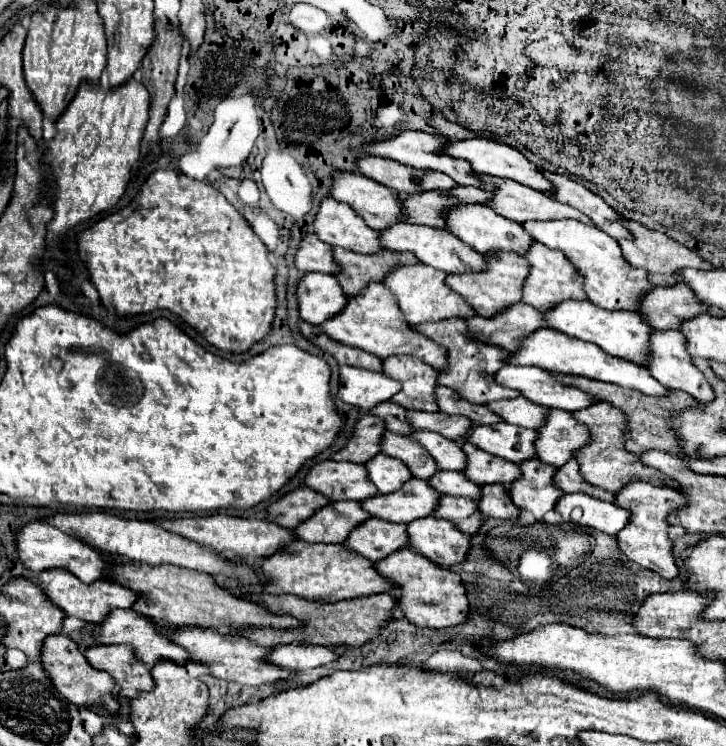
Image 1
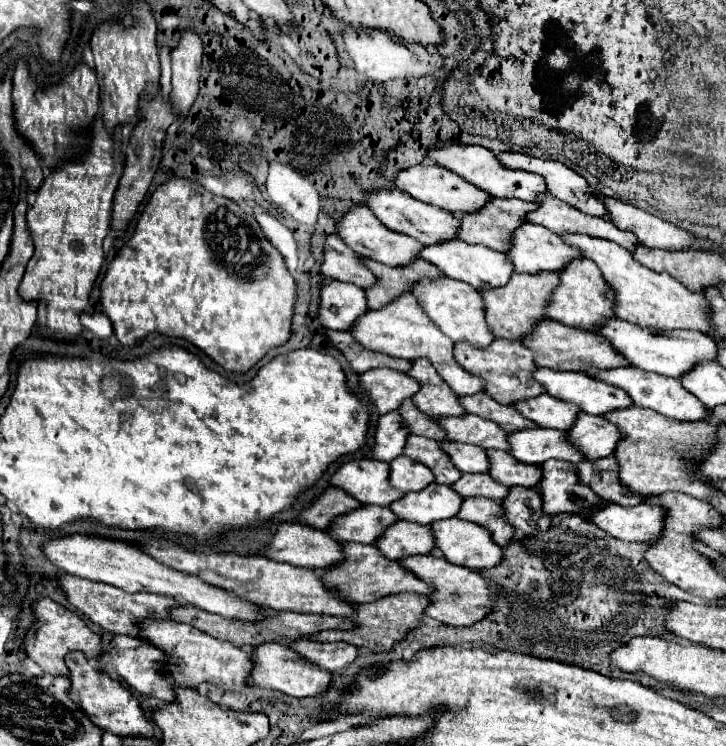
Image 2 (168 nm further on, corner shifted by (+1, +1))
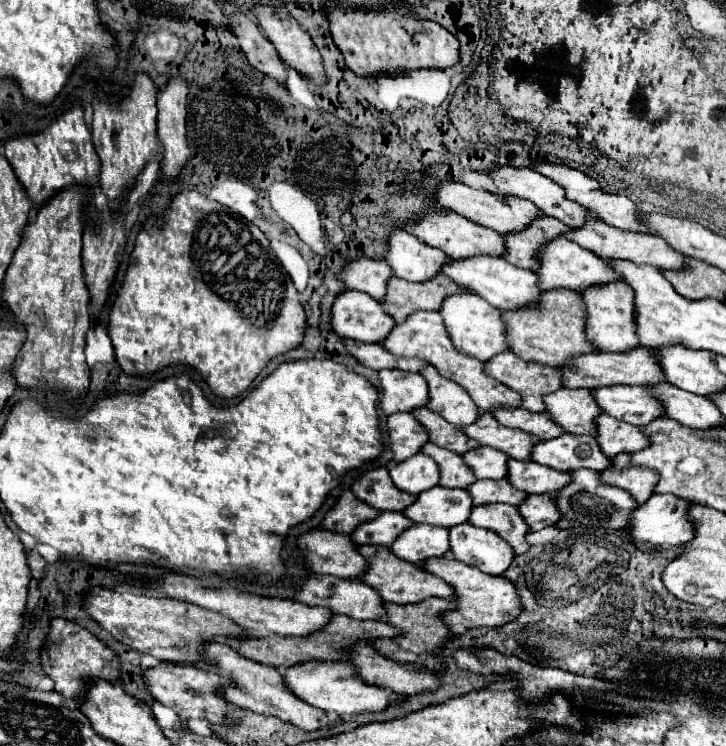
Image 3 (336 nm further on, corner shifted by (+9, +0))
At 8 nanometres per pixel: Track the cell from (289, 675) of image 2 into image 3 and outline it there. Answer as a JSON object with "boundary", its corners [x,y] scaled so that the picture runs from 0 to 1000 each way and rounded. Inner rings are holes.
{"boundary":[[[423,886],[420,891],[401,891],[398,897],[384,897],[393,913],[393,921],[409,934],[420,937],[420,942],[445,950],[461,961],[483,961],[500,953],[528,953],[536,942],[555,937],[547,929],[533,929],[525,921],[506,918],[489,908],[489,894],[481,889],[461,889],[461,886]]]}

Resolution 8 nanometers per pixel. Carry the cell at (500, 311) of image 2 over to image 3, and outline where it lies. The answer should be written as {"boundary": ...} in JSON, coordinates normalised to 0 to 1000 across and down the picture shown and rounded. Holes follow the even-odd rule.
{"boundary":[[[784,387],[745,390],[742,401],[712,417],[690,417],[701,471],[723,484],[767,492],[795,473],[811,473],[822,465],[806,454],[806,414],[800,398]]]}

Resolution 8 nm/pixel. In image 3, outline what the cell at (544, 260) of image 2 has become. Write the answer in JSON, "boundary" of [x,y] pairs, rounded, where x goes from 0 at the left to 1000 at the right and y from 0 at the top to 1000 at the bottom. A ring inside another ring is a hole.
{"boundary":[[[767,318],[753,323],[751,328],[745,328],[742,334],[742,358],[737,363],[737,369],[742,371],[742,385],[745,387],[770,387],[770,385],[781,385],[789,390],[800,390],[811,382],[820,379],[839,379],[839,377],[853,377],[855,371],[850,366],[844,366],[820,339],[798,331],[795,326]]]}

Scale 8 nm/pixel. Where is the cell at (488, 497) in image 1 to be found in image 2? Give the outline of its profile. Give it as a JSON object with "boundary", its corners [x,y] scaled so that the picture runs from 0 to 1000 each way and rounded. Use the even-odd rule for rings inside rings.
{"boundary":[[[704,654],[701,665],[693,670],[696,694],[715,710],[729,716],[753,713],[759,705],[759,692],[748,686],[748,670],[742,657],[734,654]]]}

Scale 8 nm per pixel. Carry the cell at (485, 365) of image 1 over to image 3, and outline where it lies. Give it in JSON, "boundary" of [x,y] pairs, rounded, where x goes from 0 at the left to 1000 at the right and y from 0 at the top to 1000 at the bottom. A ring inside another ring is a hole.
{"boundary":[[[693,471],[668,487],[668,500],[718,529],[718,546],[726,551],[748,551],[748,529],[773,519],[773,500],[762,492],[726,487],[704,471]]]}

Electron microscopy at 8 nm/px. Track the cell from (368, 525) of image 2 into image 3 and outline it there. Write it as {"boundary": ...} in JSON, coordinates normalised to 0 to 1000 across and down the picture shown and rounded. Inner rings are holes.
{"boundary":[[[522,688],[522,693],[497,701],[486,714],[483,723],[492,731],[539,731],[544,725],[544,720],[561,709],[563,704],[569,704],[566,698],[561,698],[552,688]]]}

